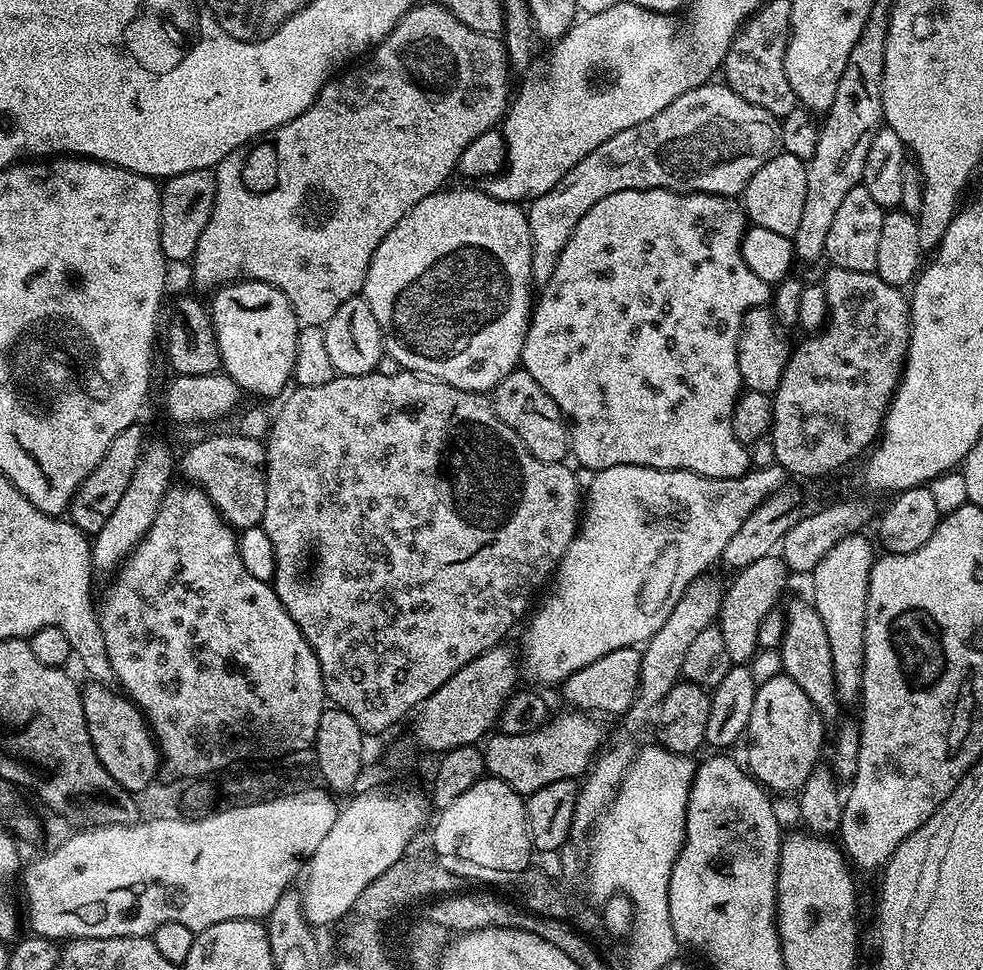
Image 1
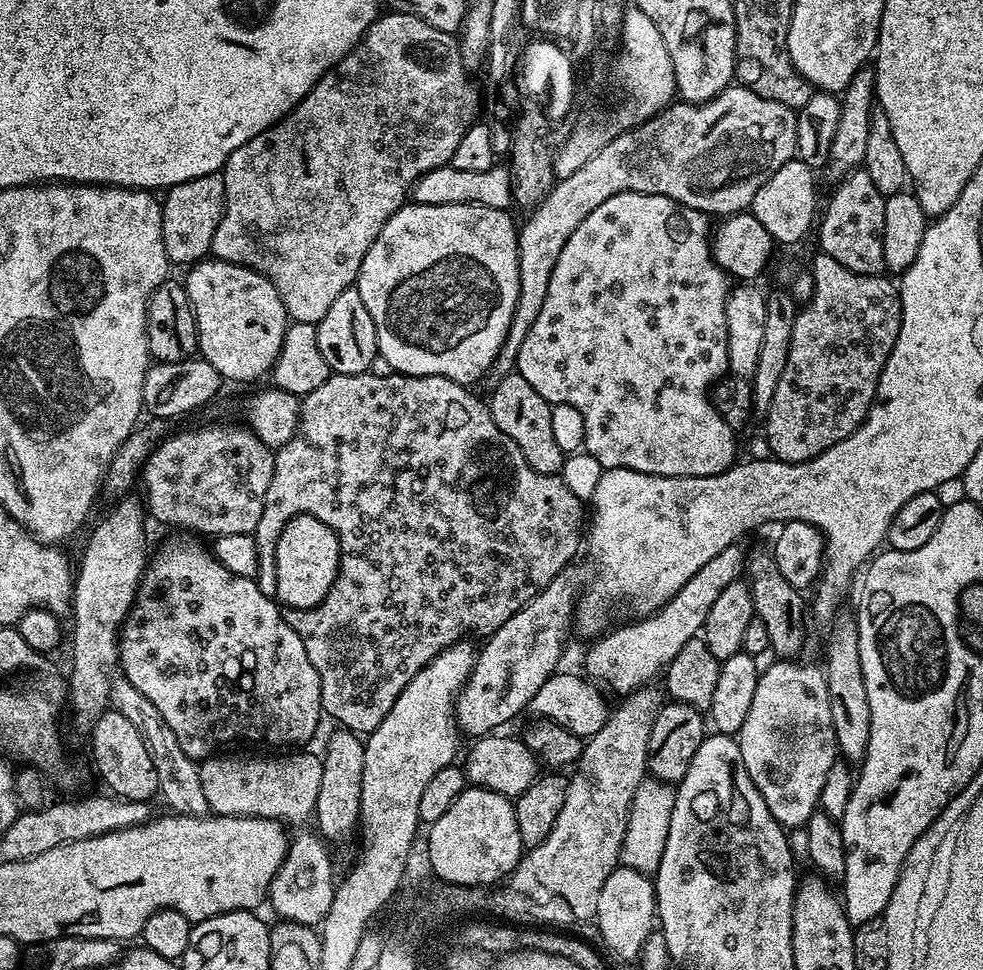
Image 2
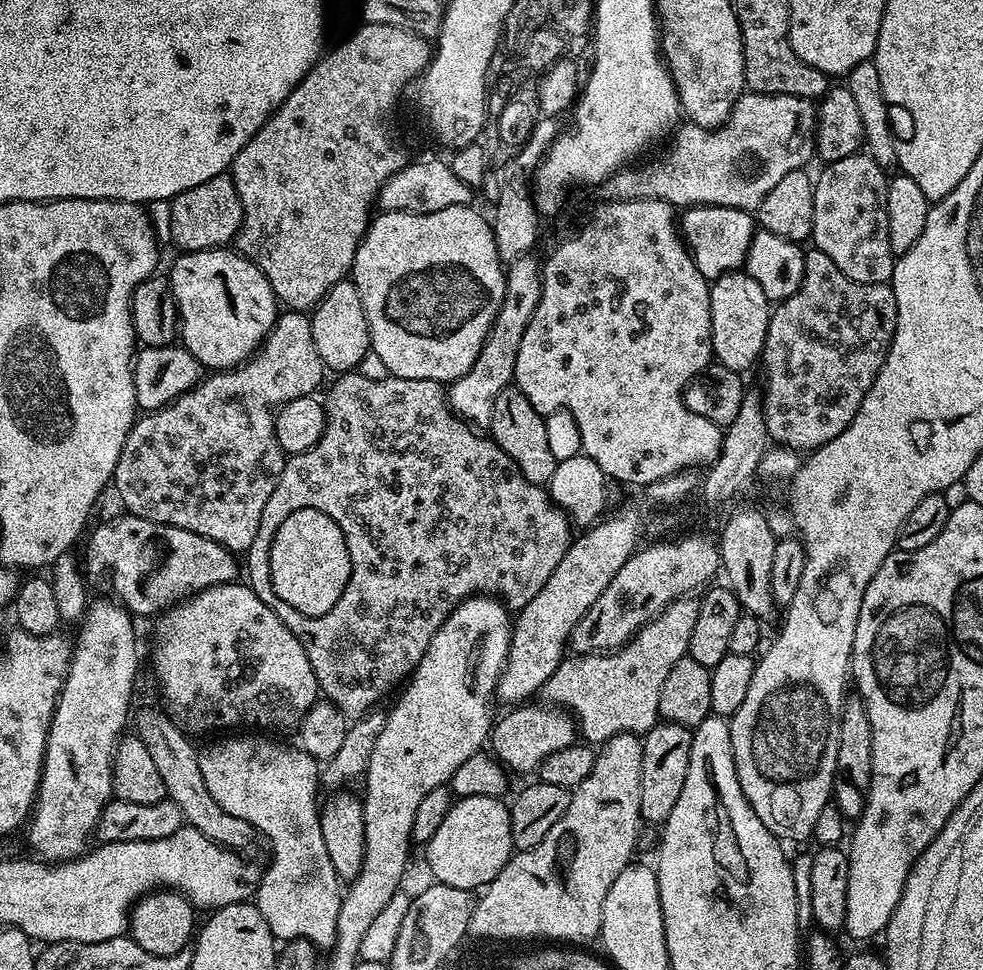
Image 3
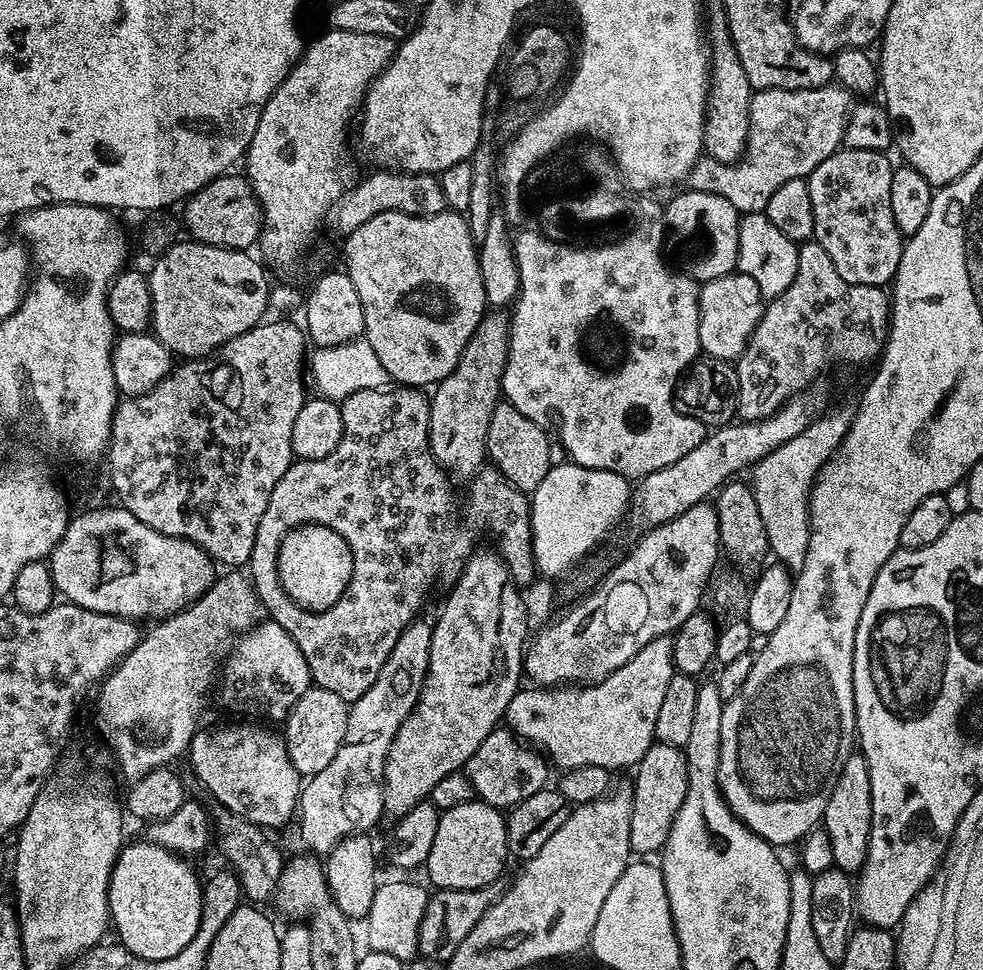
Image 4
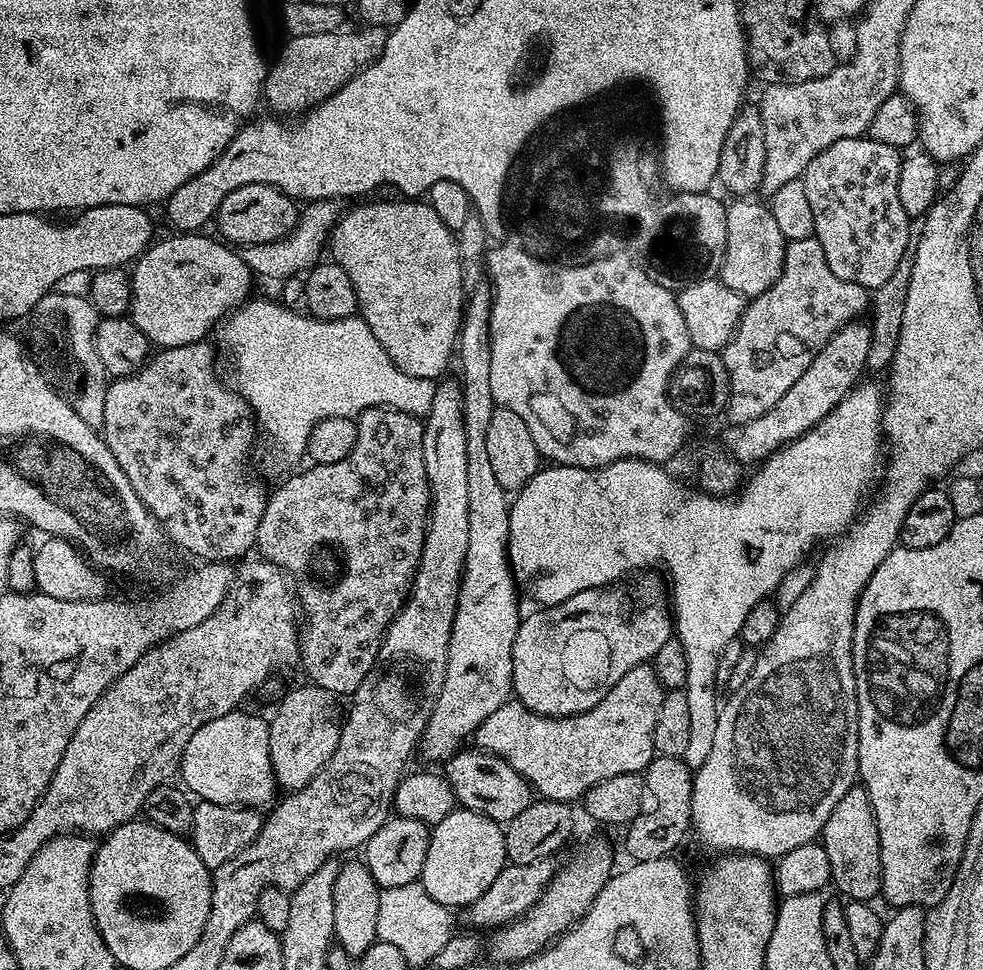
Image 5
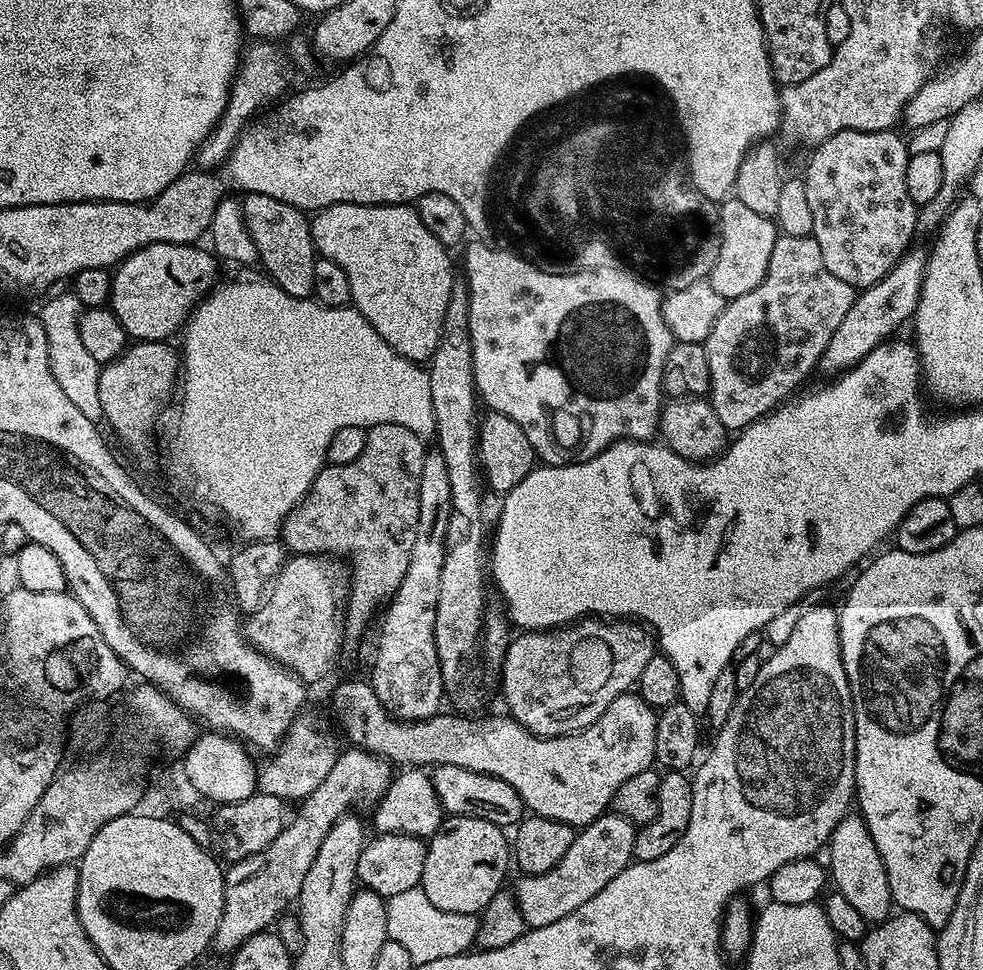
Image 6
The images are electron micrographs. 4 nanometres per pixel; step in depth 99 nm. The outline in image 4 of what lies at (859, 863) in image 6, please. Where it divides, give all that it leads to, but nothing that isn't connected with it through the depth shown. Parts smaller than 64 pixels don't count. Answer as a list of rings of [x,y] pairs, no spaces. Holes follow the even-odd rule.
[[[853,754],[846,758],[842,774],[830,792],[830,802],[822,821],[822,831],[830,838],[834,849],[834,865],[849,874],[859,873],[866,862],[866,850],[870,846],[870,826],[872,825],[872,795],[870,794],[870,770],[863,754]]]

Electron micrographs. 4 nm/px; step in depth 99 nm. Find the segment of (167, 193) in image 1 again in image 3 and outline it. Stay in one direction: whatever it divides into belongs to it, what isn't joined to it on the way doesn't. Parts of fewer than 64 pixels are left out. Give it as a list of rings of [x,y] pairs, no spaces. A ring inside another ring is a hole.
[[[228,174],[210,178],[202,182],[202,186],[190,186],[190,190],[172,197],[170,207],[172,209],[168,212],[168,228],[181,253],[201,252],[207,248],[231,245],[244,217],[240,195]]]

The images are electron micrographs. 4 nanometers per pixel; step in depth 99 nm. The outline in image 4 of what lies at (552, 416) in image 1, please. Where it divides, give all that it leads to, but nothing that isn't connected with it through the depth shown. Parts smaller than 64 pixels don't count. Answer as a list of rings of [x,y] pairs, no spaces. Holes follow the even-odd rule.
[[[501,402],[496,405],[494,414],[490,414],[487,459],[491,467],[497,468],[518,491],[530,494],[538,486],[542,486],[542,478],[546,478],[554,463],[548,436],[549,433],[539,424],[530,422],[526,414],[514,410],[514,406],[510,403]]]

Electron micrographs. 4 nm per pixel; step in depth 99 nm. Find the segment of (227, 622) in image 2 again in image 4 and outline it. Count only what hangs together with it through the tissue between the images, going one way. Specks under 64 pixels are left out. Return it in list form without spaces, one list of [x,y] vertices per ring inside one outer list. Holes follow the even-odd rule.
[[[271,618],[261,619],[252,625],[247,632],[237,635],[230,651],[223,657],[222,671],[218,676],[218,692],[220,700],[232,712],[241,712],[244,716],[261,716],[264,720],[278,720],[284,722],[288,712],[298,702],[308,688],[313,687],[312,675],[306,666],[306,658],[302,658],[302,650]]]

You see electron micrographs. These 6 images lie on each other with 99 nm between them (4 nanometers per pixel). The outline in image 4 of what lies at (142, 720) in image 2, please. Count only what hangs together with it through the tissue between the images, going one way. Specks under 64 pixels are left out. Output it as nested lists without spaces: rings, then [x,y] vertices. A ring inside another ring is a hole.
[[[213,803],[210,808],[210,824],[214,829],[215,847],[220,847],[220,852],[229,860],[231,871],[235,872],[236,879],[240,882],[240,890],[245,901],[256,906],[264,906],[276,895],[276,886],[280,871],[286,863],[285,857],[280,857],[280,852],[267,840],[265,829],[251,824],[249,820],[223,808],[221,804]]]

